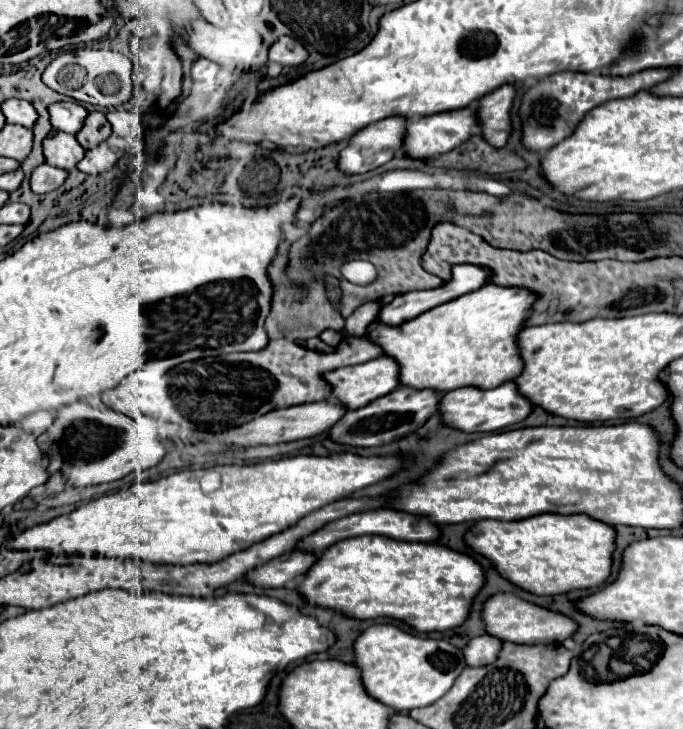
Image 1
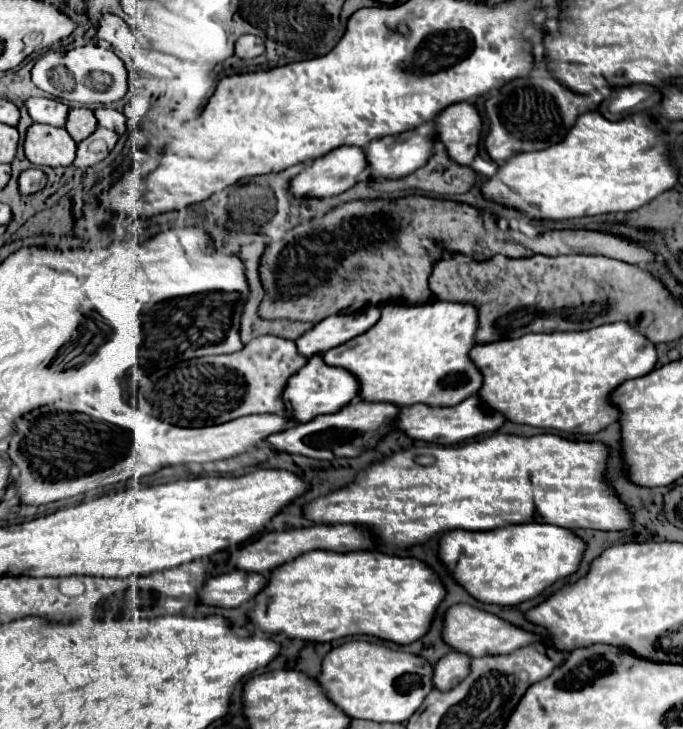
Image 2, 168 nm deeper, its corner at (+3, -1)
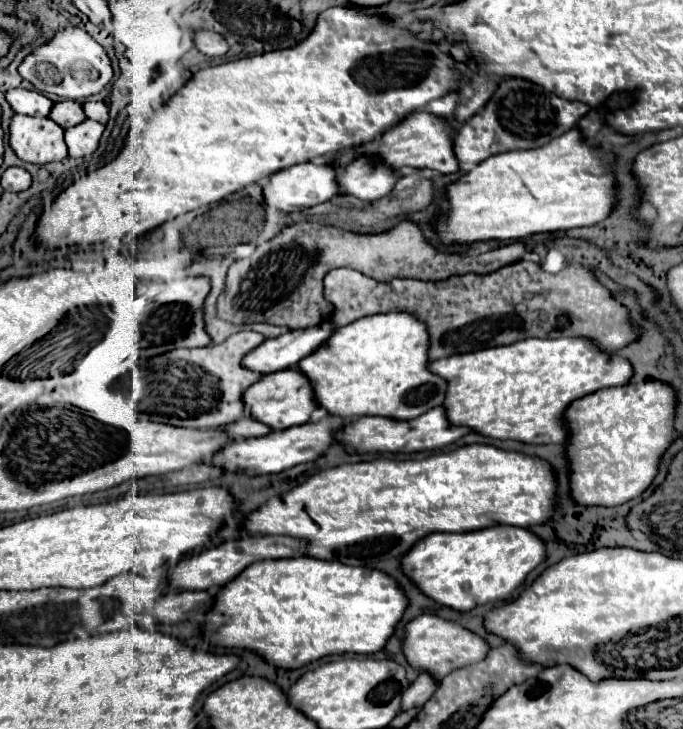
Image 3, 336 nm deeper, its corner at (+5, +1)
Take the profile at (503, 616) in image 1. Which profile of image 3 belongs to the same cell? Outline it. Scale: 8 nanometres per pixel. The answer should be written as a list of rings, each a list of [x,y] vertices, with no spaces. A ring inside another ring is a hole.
[[[420,615],[412,621],[408,621],[404,627],[402,653],[410,667],[428,673],[436,683],[440,683],[444,679],[444,675],[448,675],[460,667],[482,661],[488,653],[488,645],[484,639],[480,639],[478,635],[460,627],[458,623],[444,621],[436,615]]]

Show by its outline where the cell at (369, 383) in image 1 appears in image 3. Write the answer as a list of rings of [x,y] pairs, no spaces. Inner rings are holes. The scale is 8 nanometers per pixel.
[[[294,369],[276,371],[272,375],[258,379],[252,387],[248,387],[248,391],[244,391],[244,405],[248,407],[252,419],[262,421],[270,429],[288,429],[294,425],[304,425],[308,423],[310,413],[316,409],[310,381],[300,371]]]

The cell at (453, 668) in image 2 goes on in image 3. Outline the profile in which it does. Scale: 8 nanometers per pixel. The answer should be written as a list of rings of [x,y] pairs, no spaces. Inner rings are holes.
[[[418,675],[418,679],[408,687],[408,691],[404,693],[404,701],[400,703],[400,711],[408,711],[408,709],[420,709],[436,691],[438,683],[434,683],[434,679],[430,675]]]

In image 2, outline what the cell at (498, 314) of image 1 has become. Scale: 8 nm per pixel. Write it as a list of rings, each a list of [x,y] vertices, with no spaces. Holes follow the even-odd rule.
[[[472,303],[386,305],[372,329],[326,351],[324,361],[352,371],[362,383],[360,395],[366,401],[390,401],[400,407],[414,403],[450,407],[482,389],[482,373],[470,359],[470,349],[478,345],[478,321],[478,309]]]

